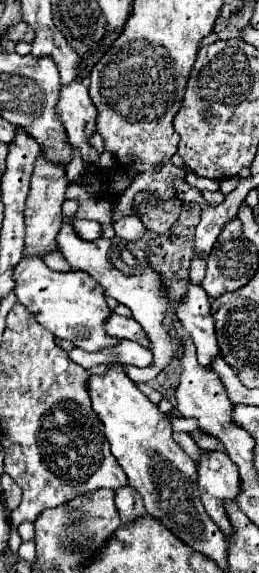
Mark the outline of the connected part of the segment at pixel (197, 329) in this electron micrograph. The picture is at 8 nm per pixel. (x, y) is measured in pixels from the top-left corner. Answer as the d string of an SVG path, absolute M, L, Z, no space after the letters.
M188 284L186 298L178 304L178 318L186 332L192 336L198 362L204 368L212 368L212 362L220 356L220 348L214 334L214 318L210 312L210 300L204 296L202 286Z

